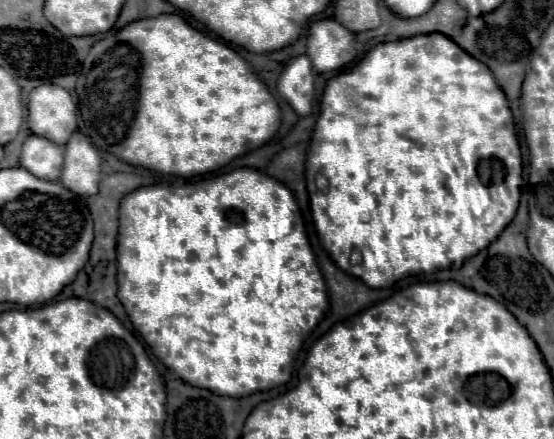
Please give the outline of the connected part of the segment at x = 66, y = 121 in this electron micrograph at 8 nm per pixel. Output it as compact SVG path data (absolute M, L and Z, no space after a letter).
M42 84L30 92L28 128L32 134L64 146L76 126L76 104L64 88L56 84Z

